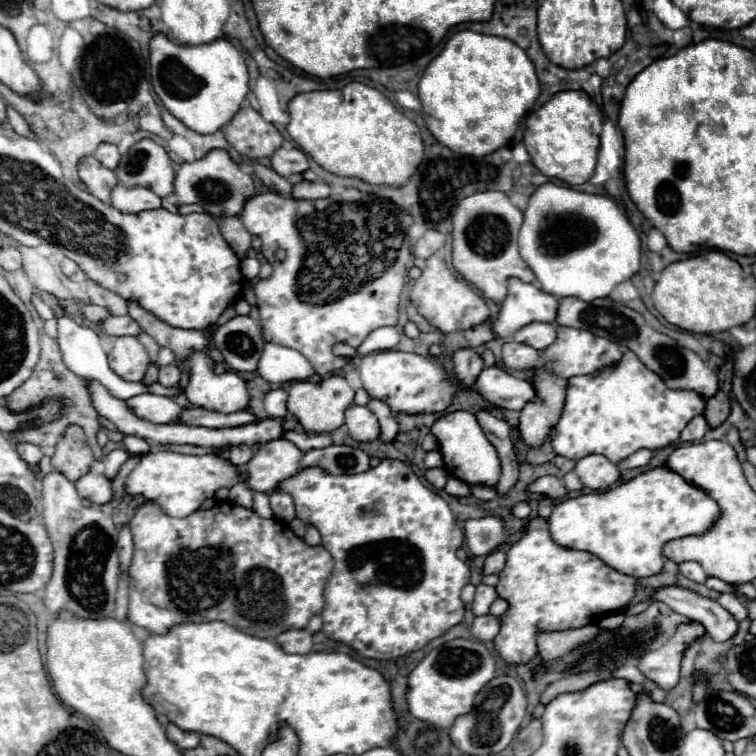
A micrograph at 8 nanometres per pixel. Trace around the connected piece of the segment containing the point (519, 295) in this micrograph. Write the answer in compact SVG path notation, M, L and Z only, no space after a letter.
M510 277L500 313L492 321L492 333L500 339L510 339L530 321L554 323L554 309L558 309L558 299L554 295L544 293L532 283Z

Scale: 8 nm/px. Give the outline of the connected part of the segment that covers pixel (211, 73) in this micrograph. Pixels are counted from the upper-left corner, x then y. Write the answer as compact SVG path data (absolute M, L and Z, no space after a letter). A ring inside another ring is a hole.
M164 33L150 39L152 87L164 107L196 133L216 133L238 113L248 95L248 71L242 53L228 41L216 39L204 45L178 45Z

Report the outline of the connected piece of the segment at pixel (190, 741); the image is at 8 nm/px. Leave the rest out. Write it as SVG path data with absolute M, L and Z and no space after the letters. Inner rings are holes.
M174 723L166 725L166 735L172 743L176 743L180 749L192 749L200 743L200 733L192 733L192 731L184 731L180 727L176 727Z

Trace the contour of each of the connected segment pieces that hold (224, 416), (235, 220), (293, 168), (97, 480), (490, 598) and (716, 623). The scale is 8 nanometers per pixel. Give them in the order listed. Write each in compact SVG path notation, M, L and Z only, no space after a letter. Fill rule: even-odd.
M184 409L182 411L182 423L186 425L200 425L208 429L224 429L224 427L240 427L256 423L258 417L250 413L248 409L238 413L214 413L208 409Z
M234 215L234 217L224 217L224 219L216 219L220 225L222 225L222 235L224 239L230 243L230 247L234 249L234 253L244 259L246 257L246 251L250 249L250 241L252 241L252 235L246 231L246 227L242 225L240 217Z
M278 147L270 157L270 165L278 175L290 177L292 173L304 173L308 169L308 157L296 147Z
M86 473L74 485L78 495L84 499L90 499L94 505L104 505L112 499L110 481L100 473Z
M480 583L476 587L476 595L474 595L474 601L472 601L472 613L474 615L488 615L488 609L494 603L496 597L498 595L496 595L494 587L488 587L488 585Z
M672 585L672 587L660 587L652 591L650 597L666 603L676 613L702 623L706 633L714 641L728 641L738 631L738 621L718 601L702 597L694 591Z

